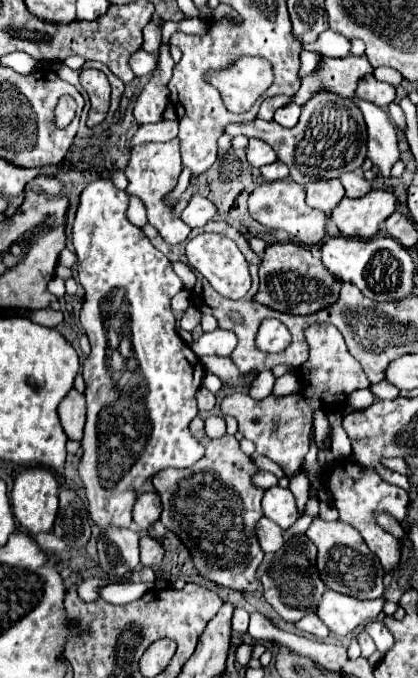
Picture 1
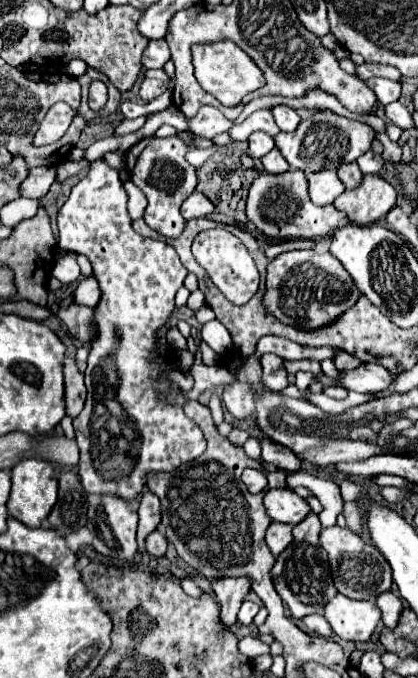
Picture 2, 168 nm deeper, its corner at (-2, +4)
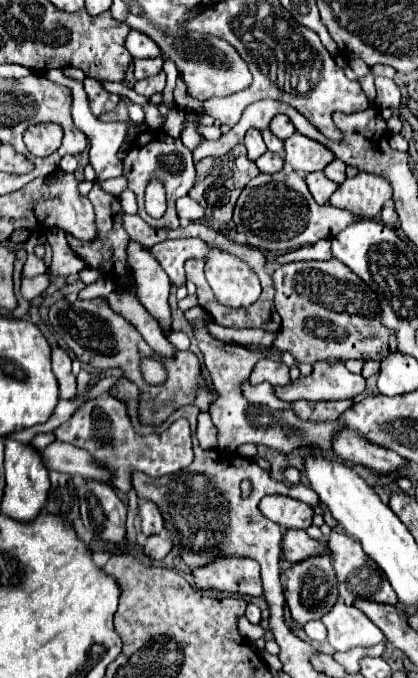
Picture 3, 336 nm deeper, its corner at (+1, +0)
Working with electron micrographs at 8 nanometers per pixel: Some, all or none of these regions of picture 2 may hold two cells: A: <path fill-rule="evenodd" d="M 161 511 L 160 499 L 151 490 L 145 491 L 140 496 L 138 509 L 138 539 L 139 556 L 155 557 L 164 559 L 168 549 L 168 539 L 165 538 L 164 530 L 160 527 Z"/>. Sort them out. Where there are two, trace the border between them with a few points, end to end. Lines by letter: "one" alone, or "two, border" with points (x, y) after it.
A: two, border (159, 527), (155, 528), (144, 539), (146, 554)

